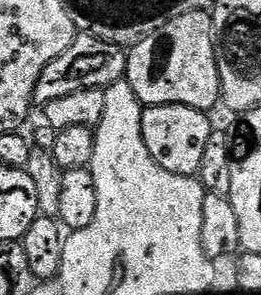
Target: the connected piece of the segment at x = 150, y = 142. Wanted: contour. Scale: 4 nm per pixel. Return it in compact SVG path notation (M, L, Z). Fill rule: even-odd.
M160 104L147 106L142 111L140 132L144 132L144 144L148 153L164 172L180 176L197 175L200 159L204 156L204 147L214 135L215 123L210 123L211 115L204 110L188 108L184 104Z

